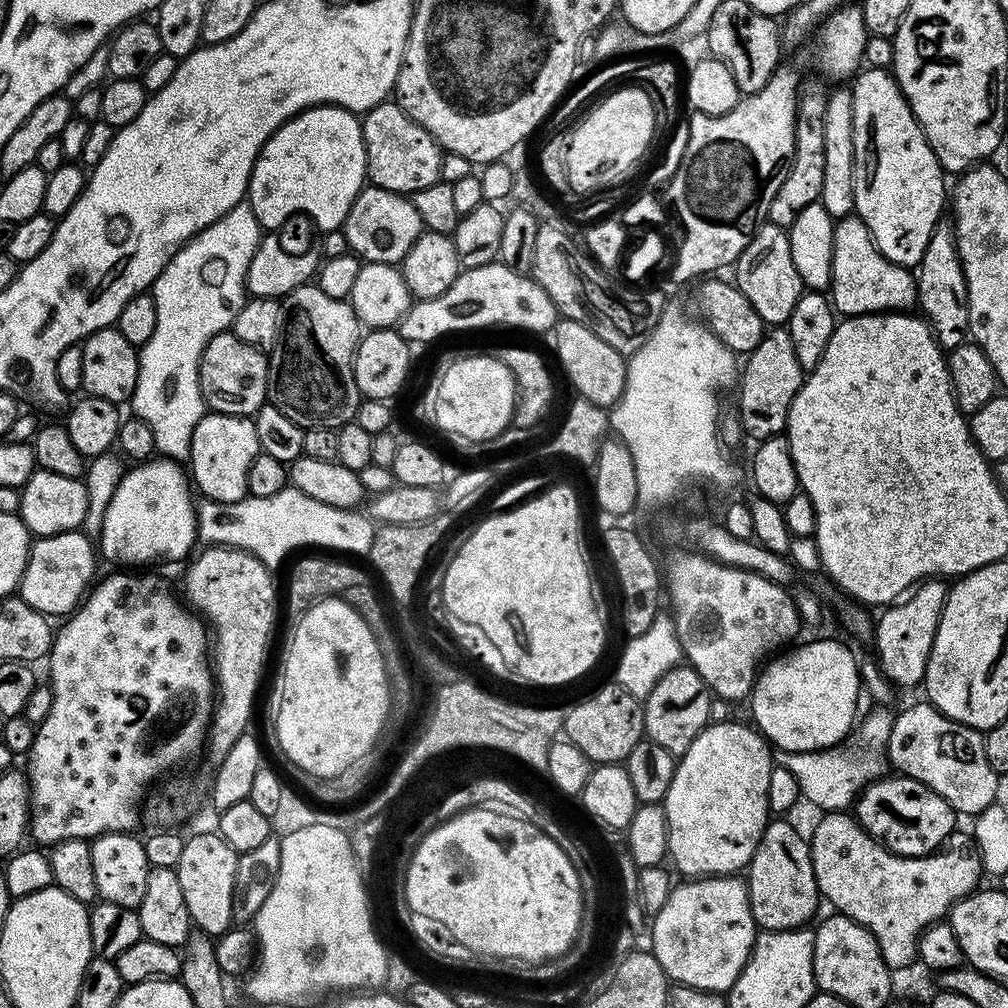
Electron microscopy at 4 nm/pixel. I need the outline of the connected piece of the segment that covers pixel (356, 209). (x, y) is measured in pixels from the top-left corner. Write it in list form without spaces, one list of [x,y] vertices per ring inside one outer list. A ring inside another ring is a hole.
[[[365,186],[360,189],[356,201],[350,206],[343,229],[349,249],[361,261],[396,266],[406,258],[410,246],[425,231],[425,226],[407,195]]]

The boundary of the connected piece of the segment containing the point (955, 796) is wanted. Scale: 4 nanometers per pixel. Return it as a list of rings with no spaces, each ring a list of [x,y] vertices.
[[[921,702],[904,708],[895,713],[892,729],[888,735],[886,760],[892,764],[897,773],[908,776],[910,779],[919,779],[932,791],[936,791],[942,798],[948,800],[950,806],[957,814],[964,812],[968,816],[979,817],[988,806],[995,804],[995,790],[998,789],[998,774],[986,759],[986,746],[984,745],[984,732],[979,728],[971,728],[965,724],[954,722],[946,718],[932,704]]]

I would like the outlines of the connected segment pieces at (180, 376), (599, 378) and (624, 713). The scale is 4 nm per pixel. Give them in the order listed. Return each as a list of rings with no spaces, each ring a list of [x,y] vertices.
[[[236,204],[218,222],[203,228],[199,234],[187,240],[170,258],[150,289],[158,310],[158,326],[154,326],[154,338],[139,349],[140,369],[138,382],[130,401],[134,416],[153,432],[155,451],[161,457],[177,462],[189,459],[192,435],[198,422],[206,415],[206,405],[200,389],[200,359],[210,342],[219,332],[231,329],[238,310],[246,299],[248,267],[262,239],[262,229],[256,220],[252,205]]]
[[[561,319],[554,329],[556,336],[556,356],[568,375],[568,380],[577,388],[583,399],[598,406],[611,409],[624,393],[624,383],[628,373],[626,358],[614,346],[606,346],[598,334],[573,320]]]
[[[609,682],[593,696],[588,696],[585,700],[578,701],[572,709],[567,709],[562,732],[571,744],[586,754],[593,765],[618,764],[627,761],[630,750],[634,750],[634,746],[645,739],[644,705],[619,684]]]

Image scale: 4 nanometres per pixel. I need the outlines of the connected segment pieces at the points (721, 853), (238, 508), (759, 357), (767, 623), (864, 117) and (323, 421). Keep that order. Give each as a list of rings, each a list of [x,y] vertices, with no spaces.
[[[709,723],[698,738],[694,738],[690,750],[679,757],[662,807],[668,823],[668,856],[676,863],[681,877],[731,876],[747,869],[760,844],[764,827],[770,822],[768,791],[774,752],[763,735],[751,723],[748,724]]]
[[[291,484],[273,497],[247,496],[236,503],[220,503],[217,500],[205,499],[203,503],[196,510],[197,539],[206,546],[242,549],[258,558],[270,570],[276,570],[292,550],[302,546],[324,546],[352,554],[367,555],[376,537],[377,527],[369,515],[360,514],[357,509],[336,508],[328,503],[319,502],[318,499],[310,498],[308,494],[303,494]]]
[[[776,326],[765,331],[762,342],[754,351],[747,353],[742,371],[738,376],[740,397],[736,400],[736,408],[743,435],[753,436],[756,442],[769,440],[771,436],[779,436],[787,429],[790,406],[803,386],[806,369],[798,362],[798,354],[794,354],[794,342],[790,342],[787,327]]]
[[[676,551],[680,552],[673,554],[668,568],[666,564],[666,596],[672,599],[670,615],[672,623],[676,625],[676,637],[680,640],[683,659],[708,683],[709,689],[719,699],[735,702],[743,696],[744,699],[751,697],[756,677],[765,661],[777,650],[783,649],[783,644],[794,639],[802,629],[793,593],[788,593],[785,585],[776,584],[764,576],[717,564],[699,551]]]
[[[865,67],[855,80],[856,84],[851,85],[854,102],[852,133],[854,134],[855,215],[864,221],[865,226],[870,230],[873,242],[883,256],[890,258],[890,262],[912,270],[919,265],[922,254],[926,254],[926,246],[936,233],[937,224],[941,223],[943,216],[940,215],[943,212],[945,215],[946,173],[940,166],[940,159],[926,142],[924,131],[920,128],[912,107],[904,97],[903,90],[897,84],[895,75],[882,68]]]
[[[309,282],[298,286],[293,292],[283,297],[283,307],[285,309],[292,308],[292,313],[287,313],[286,323],[282,328],[282,335],[277,339],[276,345],[270,350],[268,356],[268,400],[278,410],[282,410],[282,414],[286,414],[286,418],[290,418],[299,424],[301,428],[334,428],[339,430],[344,424],[355,421],[358,410],[362,403],[362,397],[358,390],[358,382],[354,382],[354,354],[356,348],[360,345],[360,337],[362,335],[362,325],[348,300],[339,300],[338,298],[330,298],[330,294],[326,294],[326,290],[320,288],[319,283]]]

